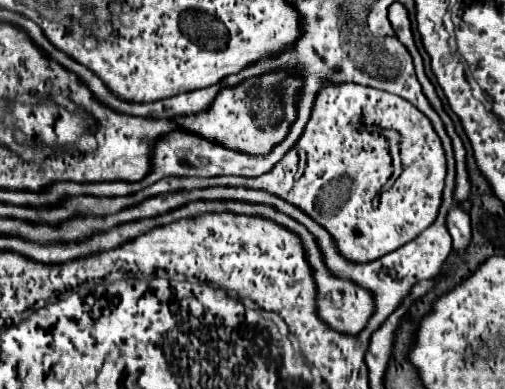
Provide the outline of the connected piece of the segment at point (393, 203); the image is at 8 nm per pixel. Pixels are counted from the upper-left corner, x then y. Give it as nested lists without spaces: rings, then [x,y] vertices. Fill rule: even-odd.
[[[327,82],[325,88],[317,92],[317,98],[313,102],[311,118],[297,140],[297,144],[273,166],[273,170],[265,172],[263,176],[249,178],[249,182],[233,182],[233,186],[247,186],[247,188],[261,188],[277,194],[279,198],[285,198],[287,202],[299,206],[303,212],[307,212],[313,220],[317,220],[321,226],[329,230],[329,234],[339,244],[339,252],[353,260],[353,262],[371,262],[375,258],[381,258],[383,254],[389,254],[397,250],[399,246],[411,242],[417,238],[425,228],[429,228],[441,206],[443,188],[445,188],[445,174],[447,174],[447,162],[445,162],[445,150],[441,146],[441,140],[437,132],[433,130],[429,118],[411,106],[401,96],[359,86],[355,82]],[[353,116],[361,116],[363,124],[377,124],[381,128],[397,128],[401,130],[401,160],[403,160],[403,174],[395,180],[395,184],[383,192],[379,198],[379,206],[373,206],[373,198],[381,188],[387,184],[387,180],[393,176],[393,160],[389,154],[389,142],[383,134],[379,134],[373,128],[355,126]]]

